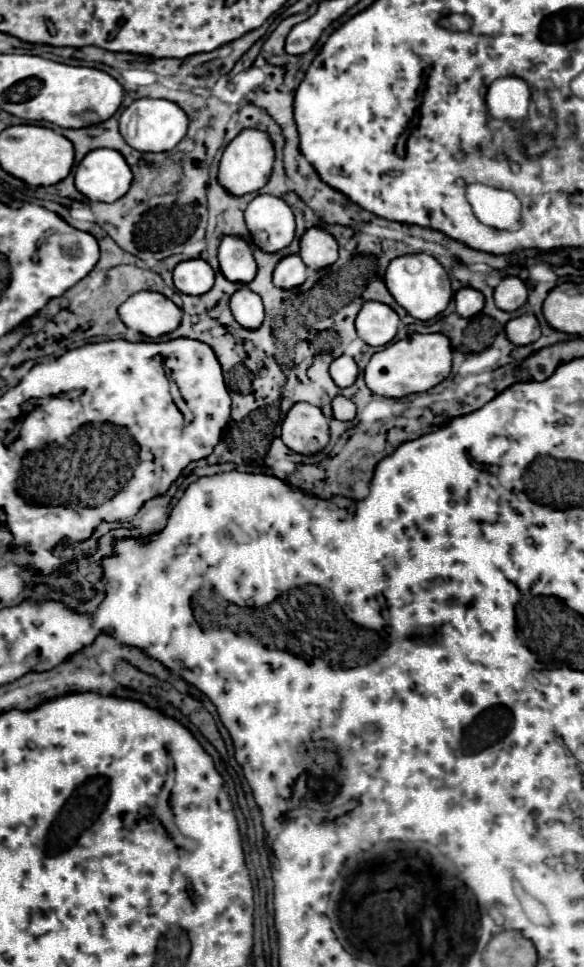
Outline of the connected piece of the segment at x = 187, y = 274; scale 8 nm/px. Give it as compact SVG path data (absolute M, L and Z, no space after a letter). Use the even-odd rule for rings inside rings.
M185 260L173 272L175 288L183 294L205 294L215 282L213 268L205 260Z

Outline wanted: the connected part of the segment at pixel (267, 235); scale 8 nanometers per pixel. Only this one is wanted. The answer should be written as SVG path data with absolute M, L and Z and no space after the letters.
M259 194L245 210L245 224L261 252L279 252L295 238L295 218L291 208L277 196Z

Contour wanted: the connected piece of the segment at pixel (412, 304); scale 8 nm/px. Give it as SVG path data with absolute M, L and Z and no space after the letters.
M409 254L409 256L399 256L391 260L385 272L385 284L389 294L397 300L397 304L403 306L413 318L423 322L441 314L453 296L451 282L445 268L429 254Z

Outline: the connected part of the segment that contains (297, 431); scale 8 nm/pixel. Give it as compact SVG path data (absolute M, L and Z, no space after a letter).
M299 402L289 410L281 438L293 452L311 456L329 444L329 422L317 406Z

